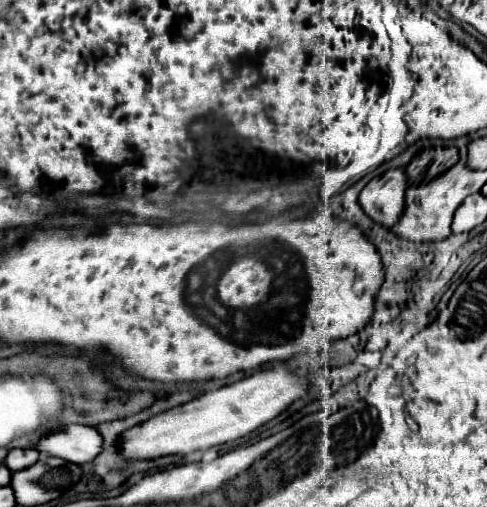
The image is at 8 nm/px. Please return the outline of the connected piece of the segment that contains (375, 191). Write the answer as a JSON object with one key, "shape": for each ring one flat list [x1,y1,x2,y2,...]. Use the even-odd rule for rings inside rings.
{"shape":[[389,169,387,173,369,181,359,195,359,203,375,223,393,227,405,209,407,187,409,183,405,171]]}

